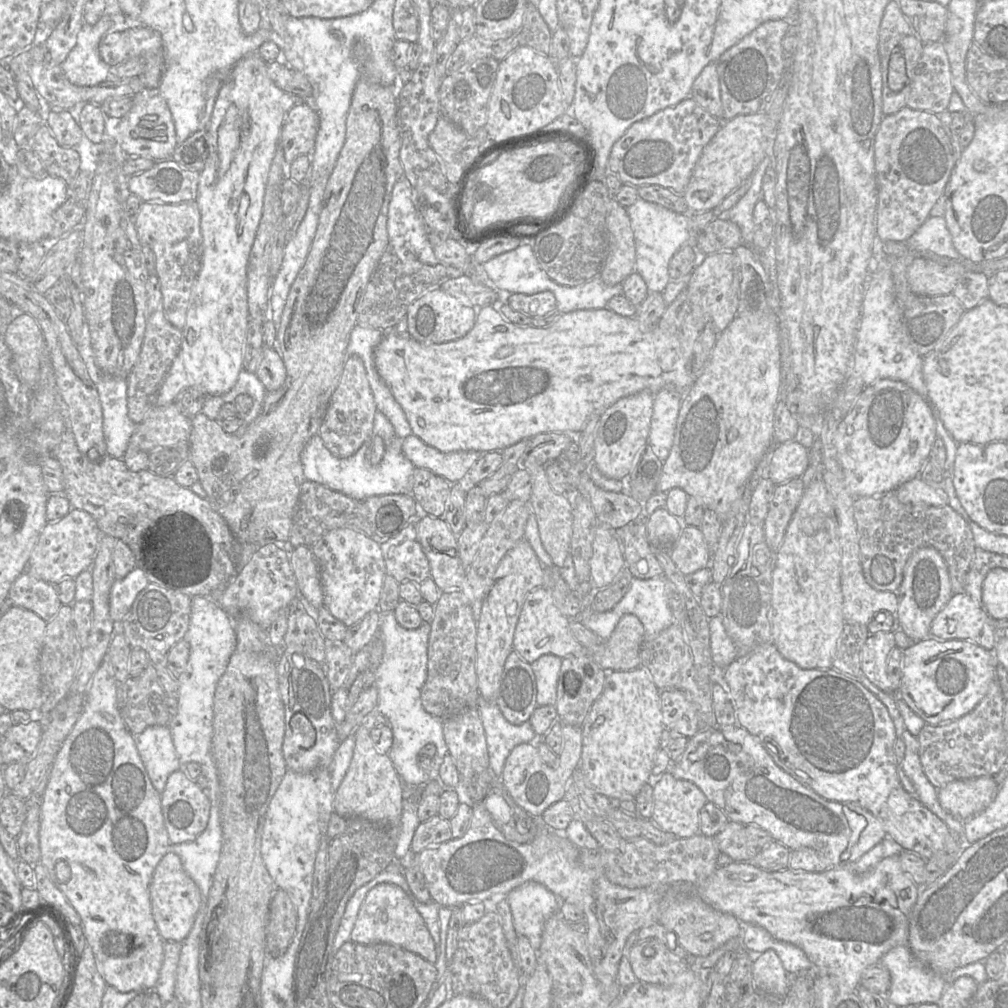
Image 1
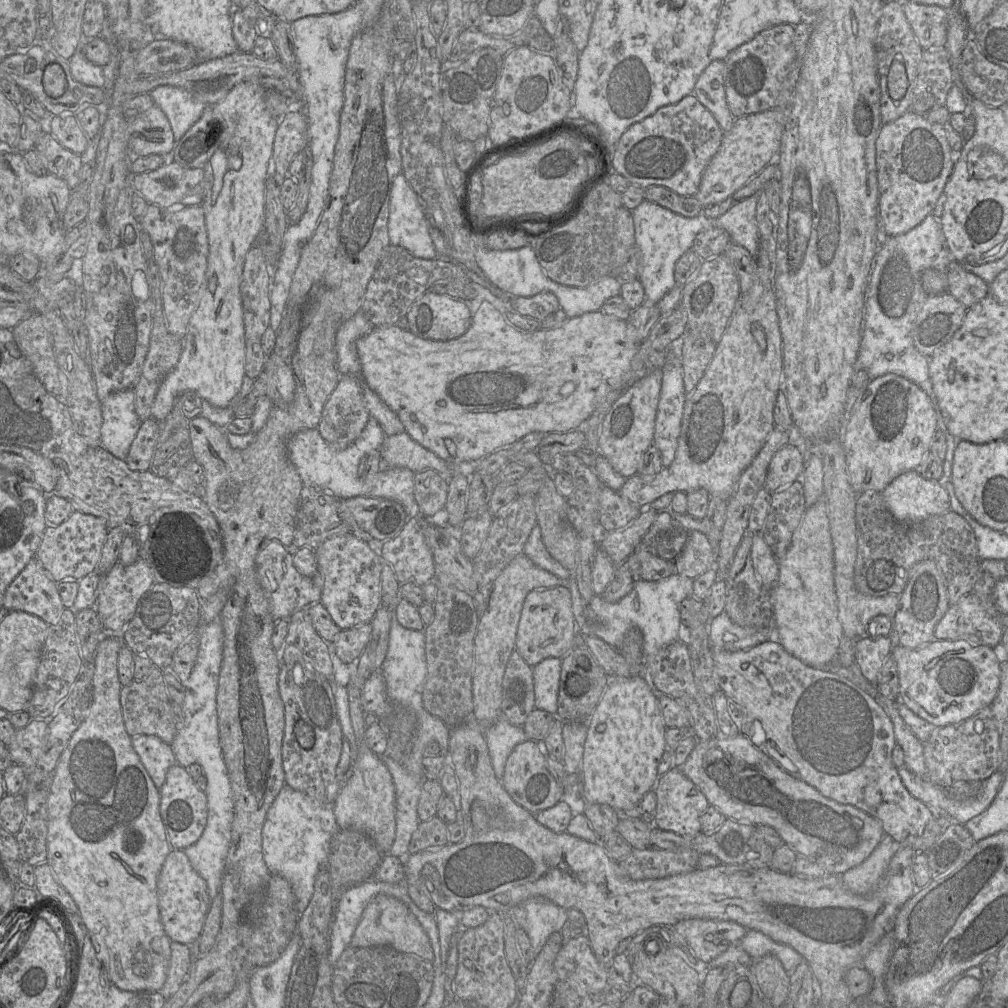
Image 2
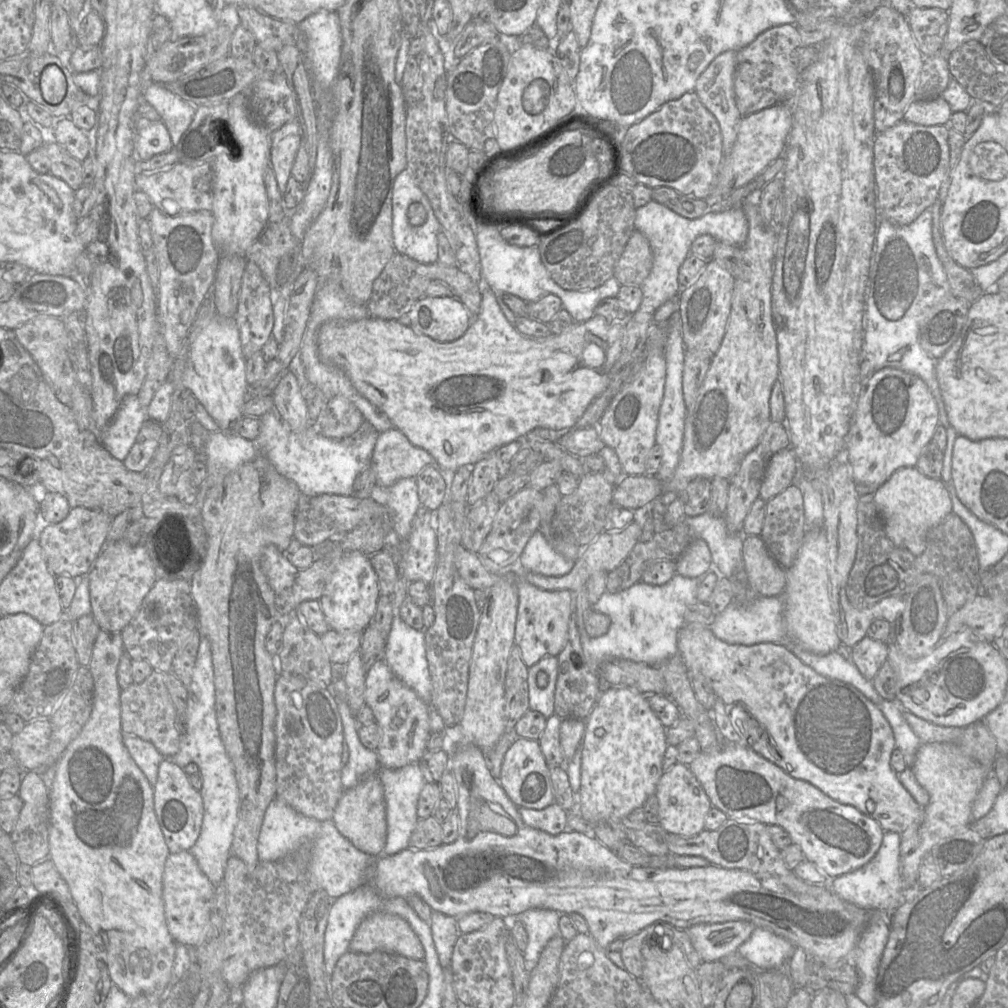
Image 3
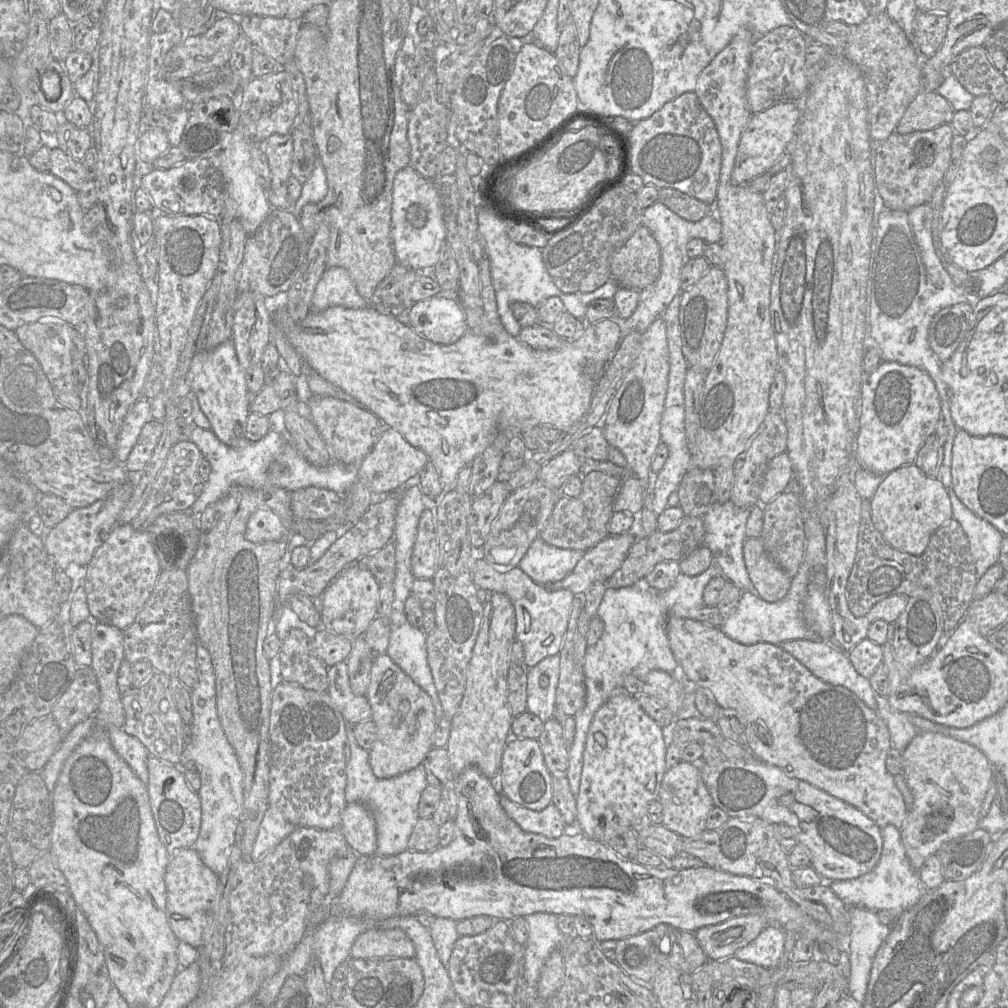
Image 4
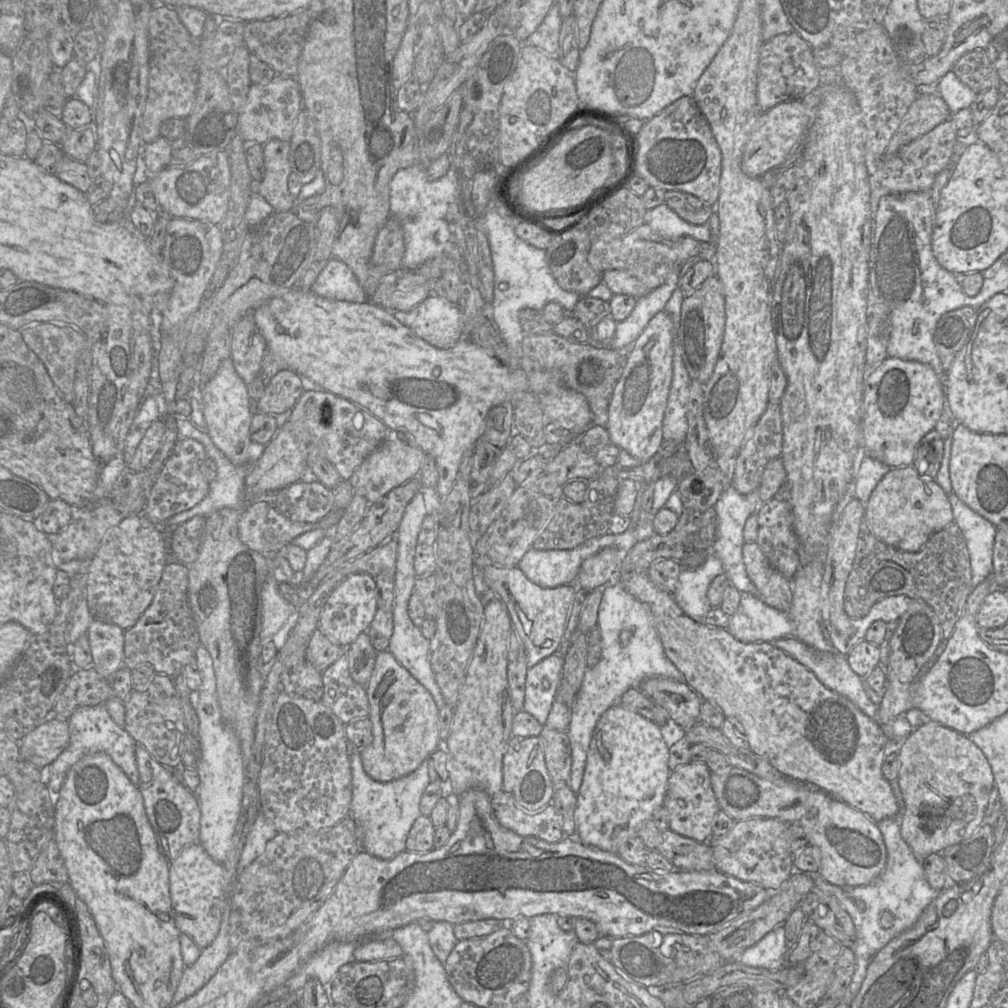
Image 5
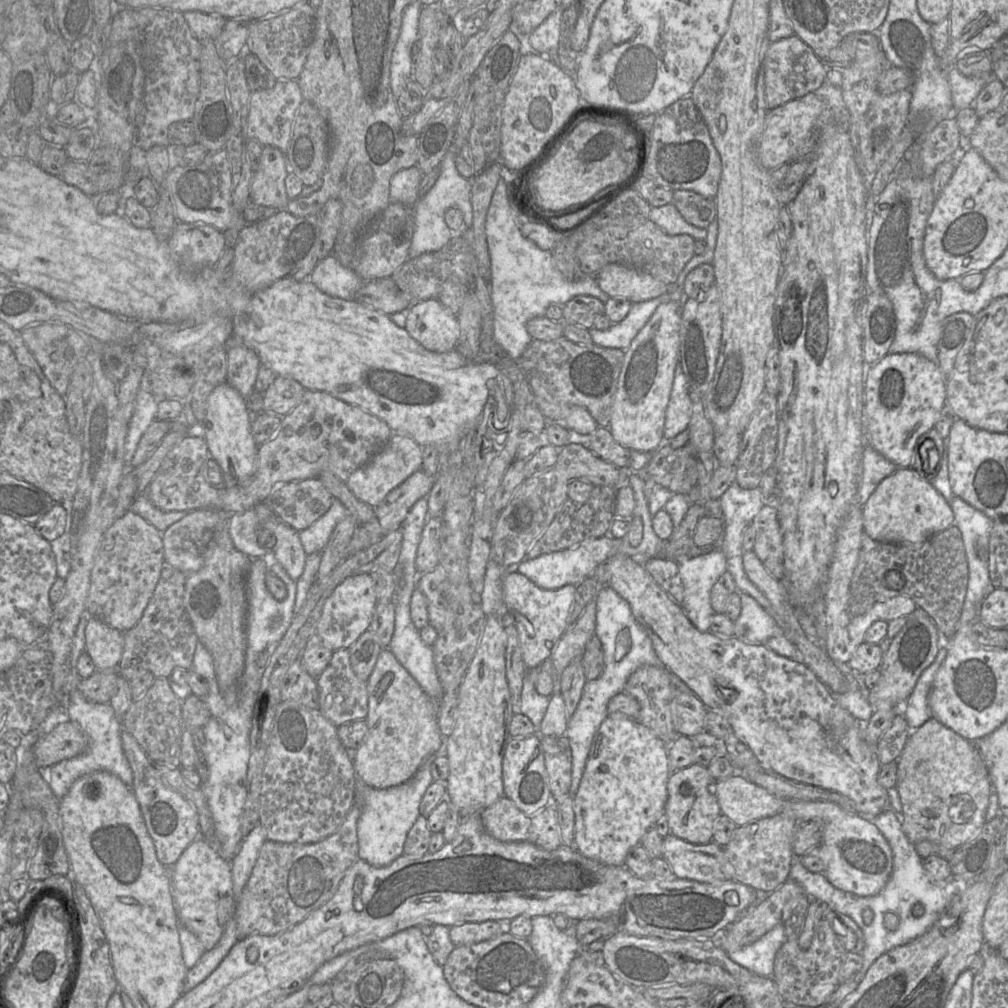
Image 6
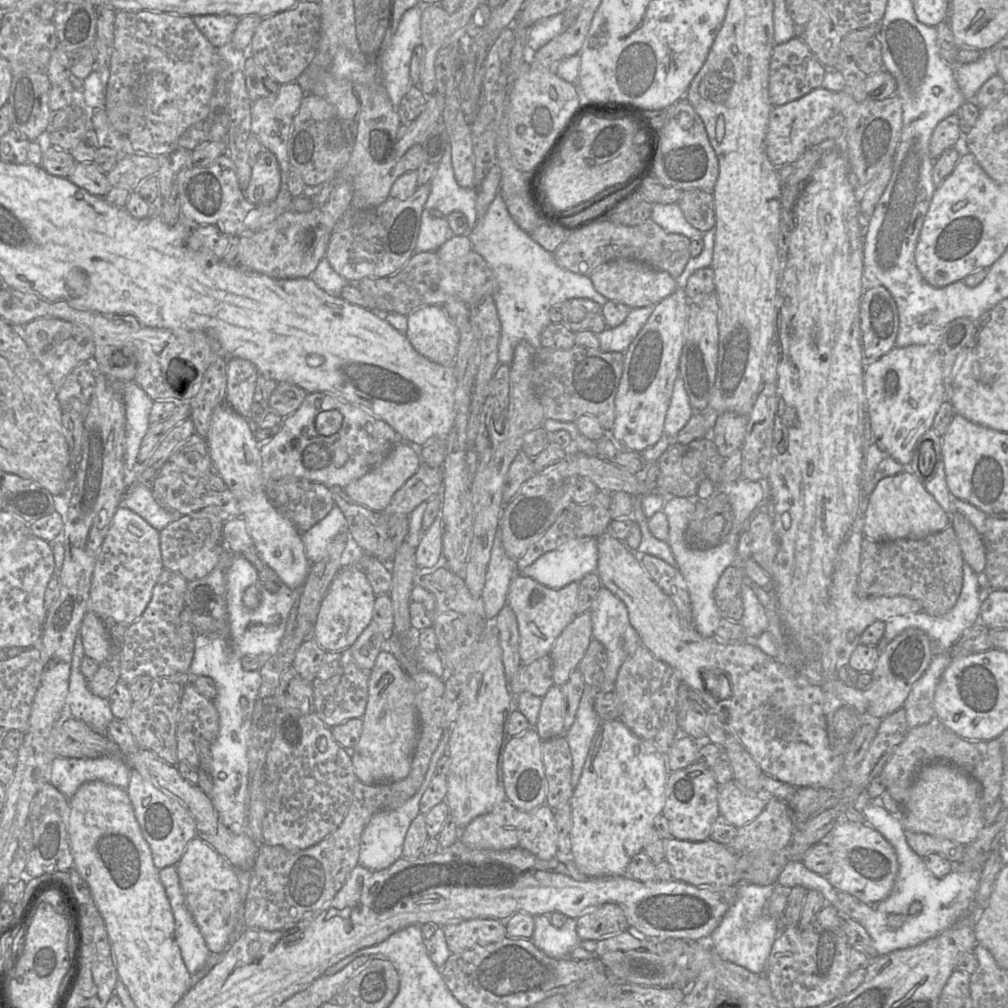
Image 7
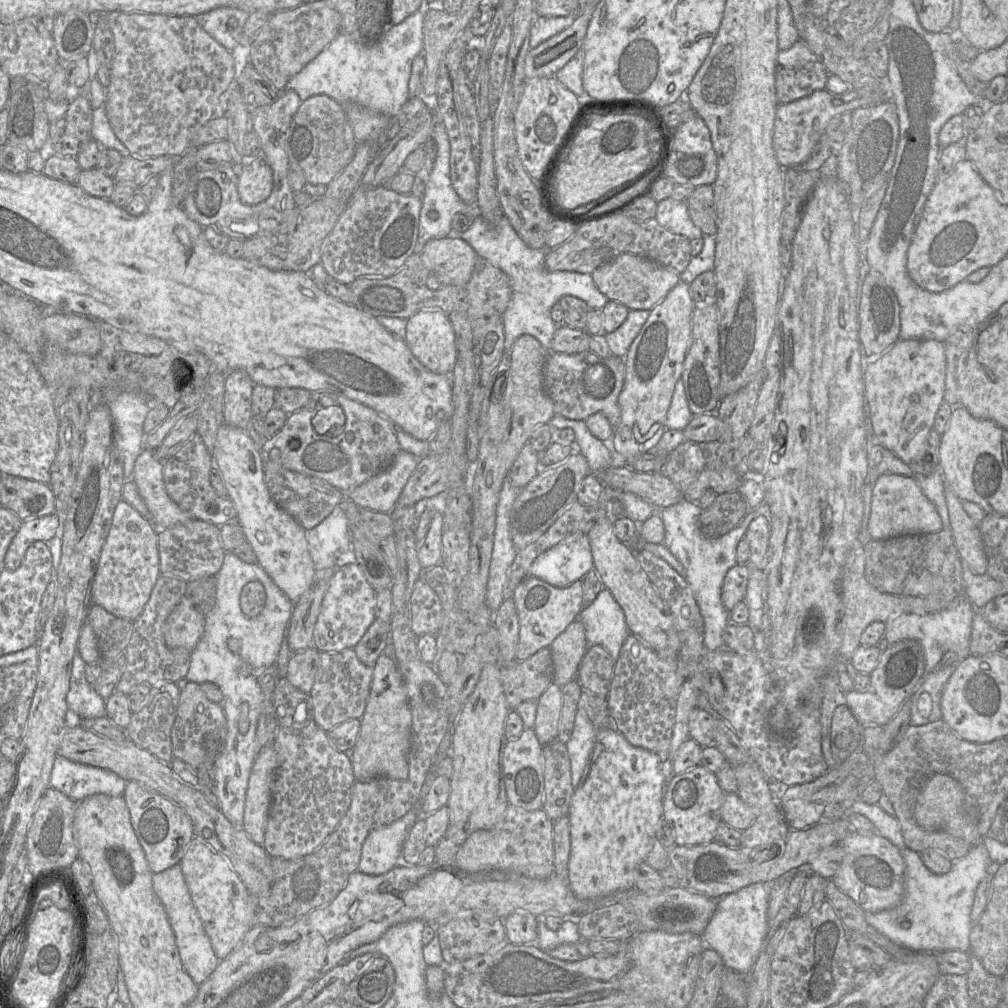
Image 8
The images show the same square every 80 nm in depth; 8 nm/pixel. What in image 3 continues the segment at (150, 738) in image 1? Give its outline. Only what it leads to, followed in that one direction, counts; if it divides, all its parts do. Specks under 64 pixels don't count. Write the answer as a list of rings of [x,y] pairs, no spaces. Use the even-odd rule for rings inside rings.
[[[123,734],[123,743],[150,785],[154,787],[158,778],[159,765],[164,757],[151,742],[137,736]]]

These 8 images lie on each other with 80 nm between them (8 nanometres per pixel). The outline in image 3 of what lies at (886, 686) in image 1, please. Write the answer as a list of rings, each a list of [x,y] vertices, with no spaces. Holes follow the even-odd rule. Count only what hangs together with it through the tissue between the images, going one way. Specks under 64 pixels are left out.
[[[866,635],[850,649],[852,663],[864,678],[872,681],[887,660],[887,643],[871,639]]]

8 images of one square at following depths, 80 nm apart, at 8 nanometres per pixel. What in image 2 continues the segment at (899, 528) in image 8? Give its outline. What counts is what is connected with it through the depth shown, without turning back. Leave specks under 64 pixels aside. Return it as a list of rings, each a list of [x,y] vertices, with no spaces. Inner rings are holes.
[[[916,470],[895,478],[881,495],[894,518],[902,524],[917,524],[951,509],[950,498],[937,480],[923,478]]]

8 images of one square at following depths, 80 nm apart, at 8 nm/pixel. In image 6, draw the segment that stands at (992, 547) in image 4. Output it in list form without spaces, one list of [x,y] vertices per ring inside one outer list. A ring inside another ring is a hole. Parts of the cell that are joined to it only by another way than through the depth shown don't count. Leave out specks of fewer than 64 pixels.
[[[954,496],[950,501],[950,506],[954,515],[954,526],[959,529],[962,535],[968,564],[967,591],[959,619],[959,624],[967,624],[978,620],[982,601],[992,590],[996,589],[992,587],[988,571],[988,548],[993,521],[959,497]]]

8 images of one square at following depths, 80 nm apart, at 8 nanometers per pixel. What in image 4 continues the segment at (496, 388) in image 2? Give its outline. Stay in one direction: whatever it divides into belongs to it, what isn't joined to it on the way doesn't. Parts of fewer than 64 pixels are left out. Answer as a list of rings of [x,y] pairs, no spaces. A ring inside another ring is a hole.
[[[484,250],[479,265],[479,276],[481,281],[481,299],[483,301],[483,315],[481,323],[473,330],[468,330],[460,339],[450,345],[436,344],[423,336],[417,334],[410,325],[401,323],[395,316],[383,314],[371,306],[363,309],[352,309],[344,306],[331,306],[323,311],[309,312],[301,321],[295,321],[290,316],[287,308],[280,308],[272,315],[273,324],[277,325],[285,334],[294,349],[300,354],[304,363],[317,372],[321,377],[338,386],[347,394],[362,404],[367,410],[375,414],[385,425],[399,431],[407,442],[413,447],[422,450],[429,460],[435,465],[441,483],[445,490],[451,488],[462,467],[481,454],[496,438],[498,434],[507,436],[519,435],[520,432],[542,425],[549,425],[561,432],[575,425],[587,412],[592,401],[596,380],[585,374],[586,364],[594,366],[607,366],[612,359],[620,341],[621,330],[618,323],[613,319],[600,320],[594,324],[586,324],[583,335],[577,340],[571,340],[559,349],[539,350],[530,347],[518,337],[513,337],[504,328],[497,310],[495,289],[492,284],[490,261]]]

